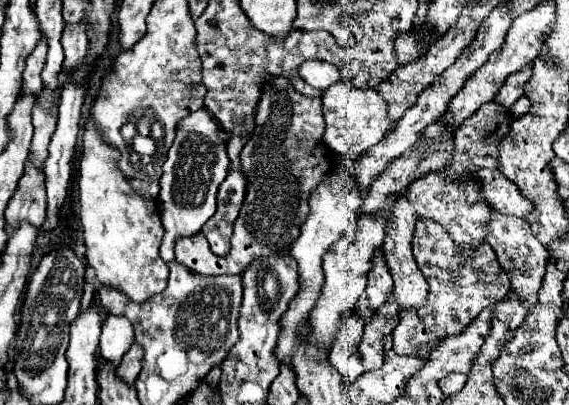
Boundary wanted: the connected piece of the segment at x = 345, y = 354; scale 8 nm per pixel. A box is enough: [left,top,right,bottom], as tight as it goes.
[329,310,365,384]

